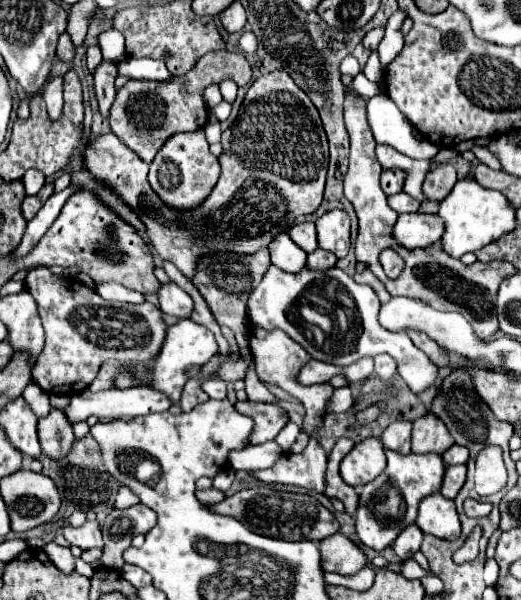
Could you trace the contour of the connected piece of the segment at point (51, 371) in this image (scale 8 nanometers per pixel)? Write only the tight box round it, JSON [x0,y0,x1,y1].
[25,267,165,395]

